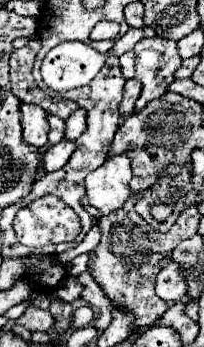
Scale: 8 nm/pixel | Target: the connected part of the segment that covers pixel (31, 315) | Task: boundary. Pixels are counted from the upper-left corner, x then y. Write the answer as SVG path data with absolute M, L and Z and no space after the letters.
M26 307L24 315L16 319L18 327L24 327L28 331L50 331L54 327L54 317L50 315L48 309L40 309L40 307Z

